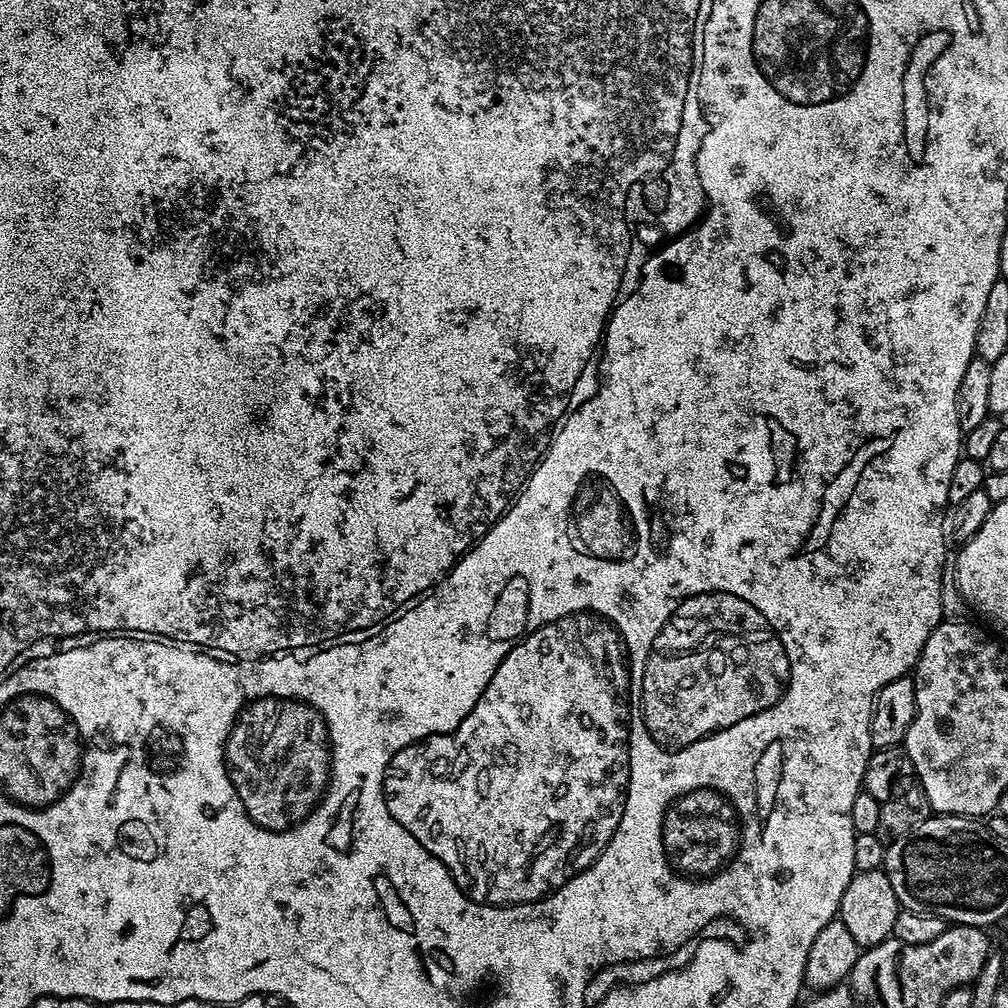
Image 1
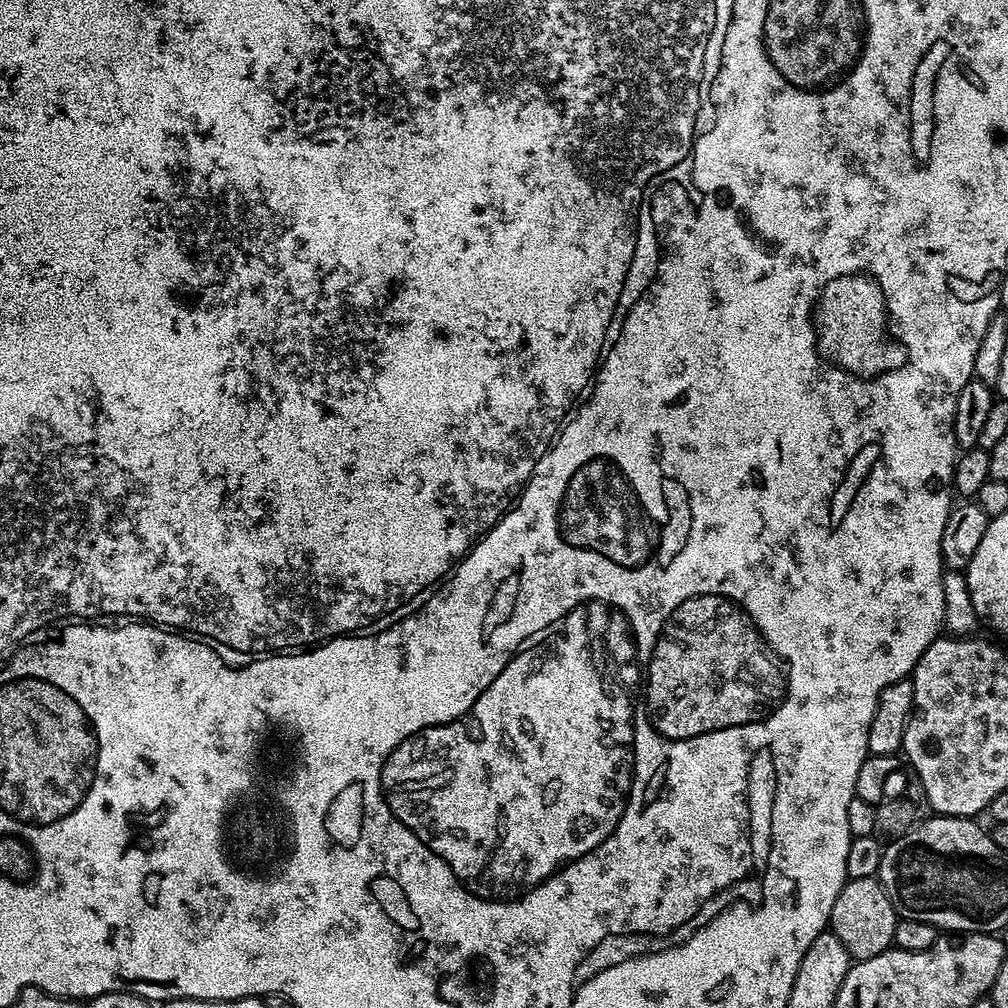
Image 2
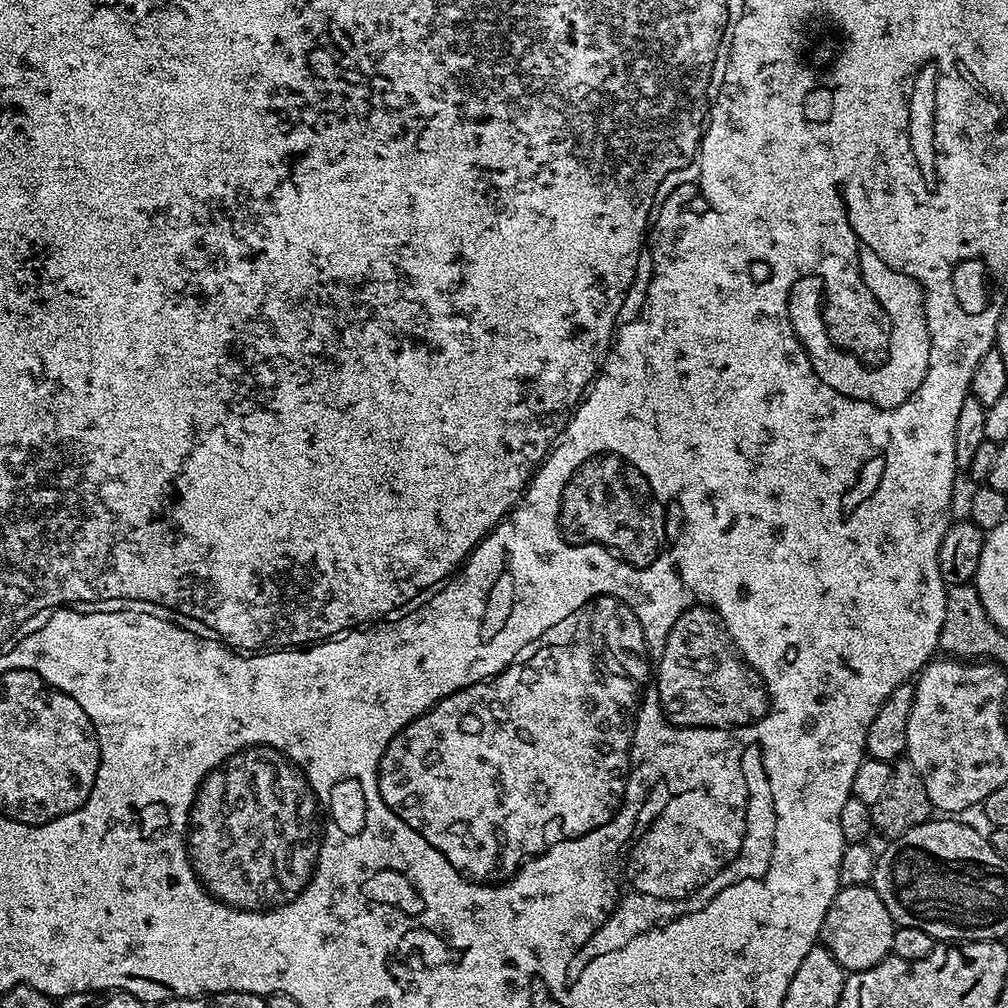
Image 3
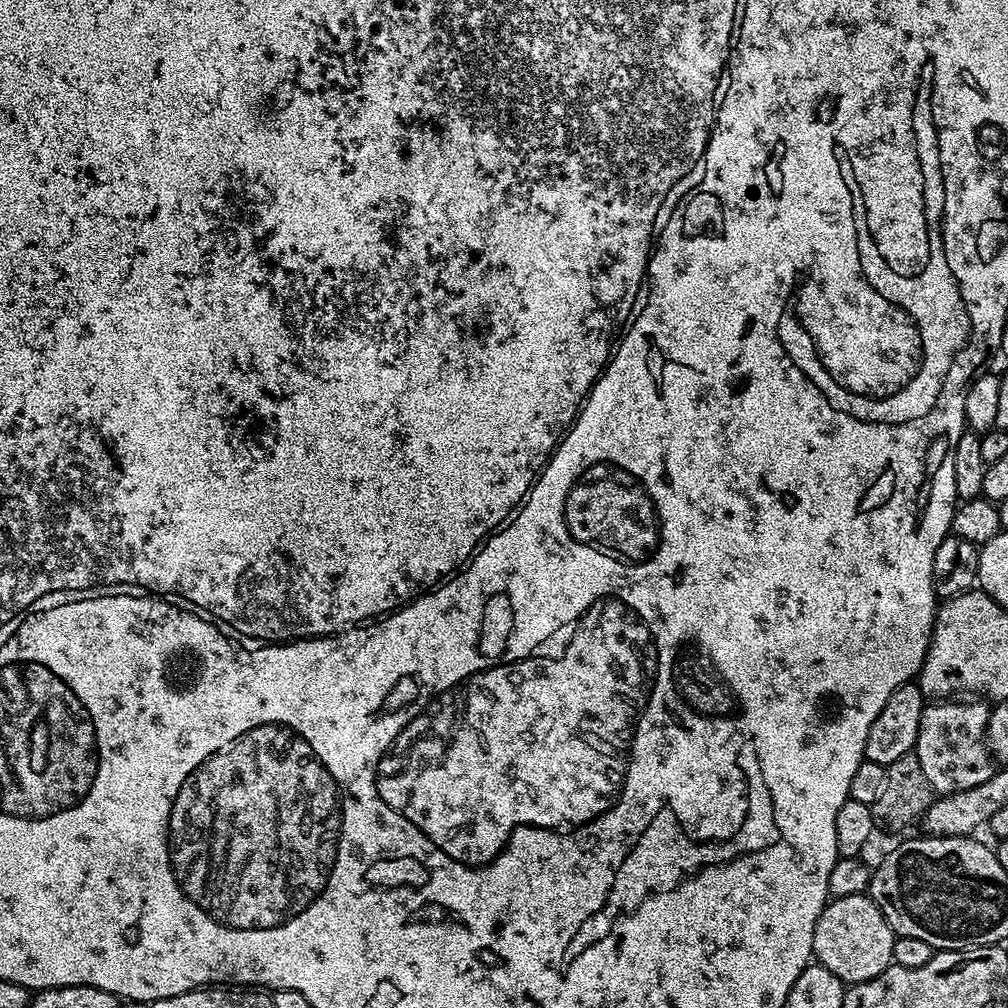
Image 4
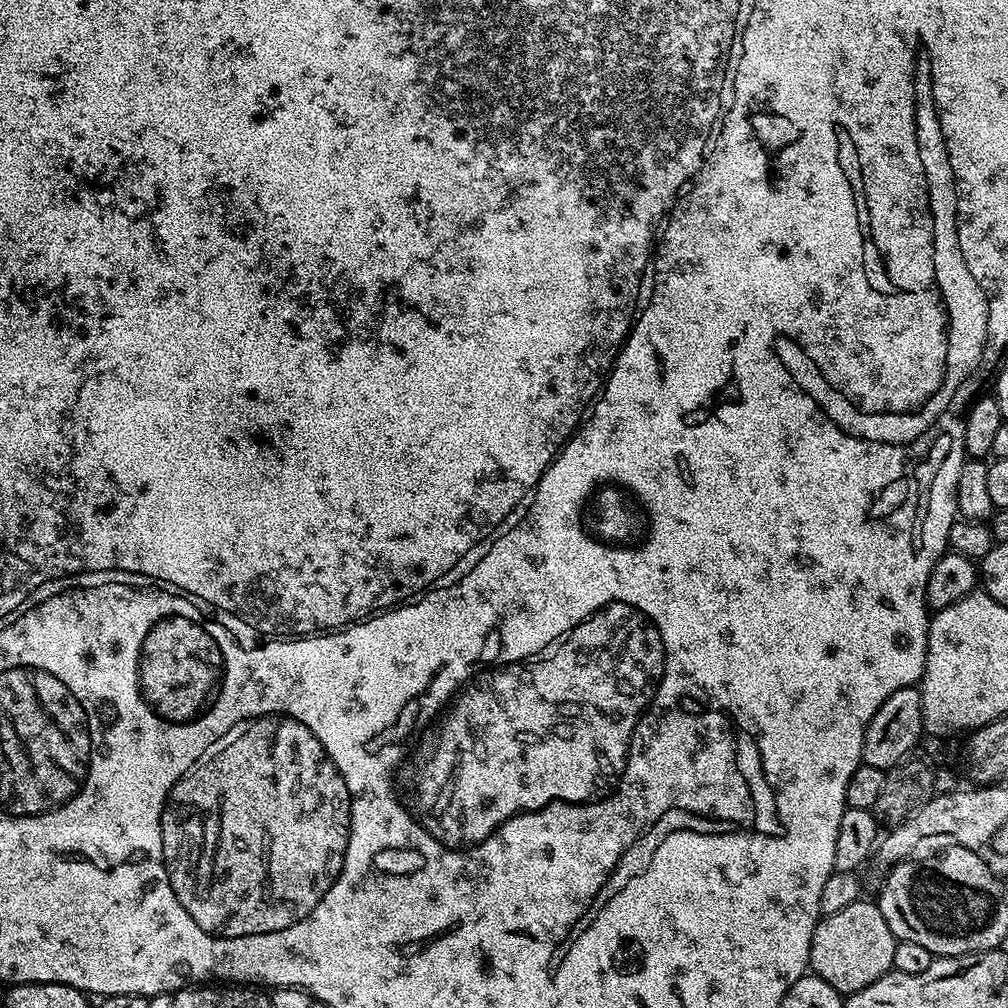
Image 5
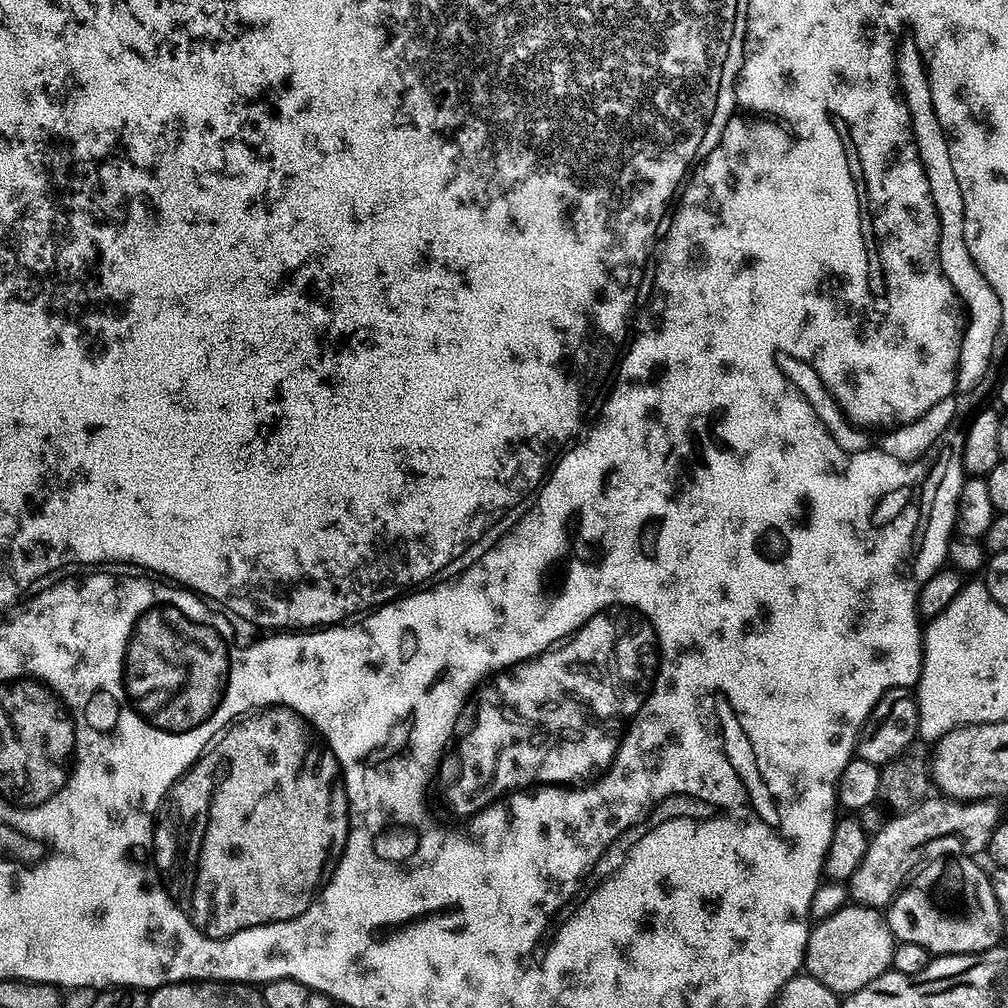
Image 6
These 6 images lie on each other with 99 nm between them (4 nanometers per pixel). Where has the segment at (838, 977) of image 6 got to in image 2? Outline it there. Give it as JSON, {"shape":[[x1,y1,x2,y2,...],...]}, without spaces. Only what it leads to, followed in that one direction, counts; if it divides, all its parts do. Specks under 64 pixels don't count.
{"shape":[[876,876,848,880,834,902,834,910,828,916,830,930,838,934,842,946,846,946,853,961,869,960,893,947,896,911]]}

